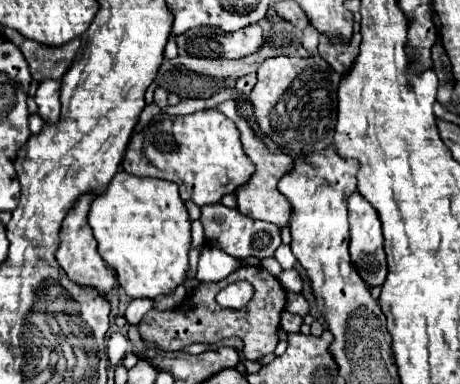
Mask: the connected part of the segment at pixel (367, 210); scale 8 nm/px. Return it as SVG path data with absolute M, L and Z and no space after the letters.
M354 192L348 198L348 218L350 218L350 254L352 254L352 264L358 270L360 278L366 282L368 288L382 286L388 274L386 266L386 254L384 254L384 236L380 228L380 218L374 212L374 208L358 194Z

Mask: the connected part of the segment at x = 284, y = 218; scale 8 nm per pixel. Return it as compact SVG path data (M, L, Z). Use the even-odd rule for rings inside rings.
M242 118L236 120L236 126L238 126L240 134L242 134L242 146L244 146L246 156L256 164L256 172L250 178L250 182L236 192L238 210L242 214L250 216L250 218L266 220L266 222L276 224L278 228L284 228L290 222L290 202L286 202L286 198L278 192L278 180L282 178L282 174L290 174L290 162L292 162L292 158L286 156L286 154L270 154L270 152L266 152L264 144L258 138L254 138L250 126Z

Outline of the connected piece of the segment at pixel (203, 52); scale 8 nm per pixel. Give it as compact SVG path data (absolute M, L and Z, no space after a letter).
M258 24L238 32L222 32L218 28L194 28L178 36L178 48L198 58L244 58L262 48L264 32Z

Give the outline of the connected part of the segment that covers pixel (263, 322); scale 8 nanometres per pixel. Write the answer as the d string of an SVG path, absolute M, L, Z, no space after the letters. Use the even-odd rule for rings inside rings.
M242 266L240 270L232 272L228 278L220 280L220 282L208 282L208 284L200 284L192 296L194 308L192 310L168 310L168 312L158 312L158 310L150 310L146 312L146 316L140 322L140 338L144 342L156 344L160 350L166 352L176 352L182 350L194 342L204 342L204 344L212 344L212 342L220 342L224 338L230 336L238 336L244 340L244 356L246 360L260 360L266 354L272 354L276 344L278 344L278 328L280 328L280 316L286 308L286 292L282 288L282 284L264 268L256 268L256 266ZM238 280L246 280L254 286L254 298L250 300L250 304L242 310L228 310L228 308L220 308L216 304L216 294Z

